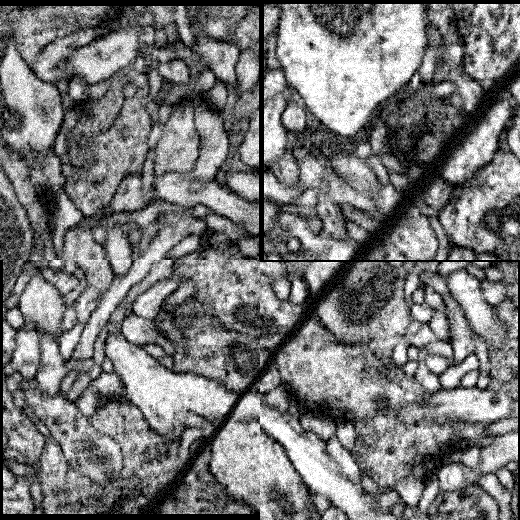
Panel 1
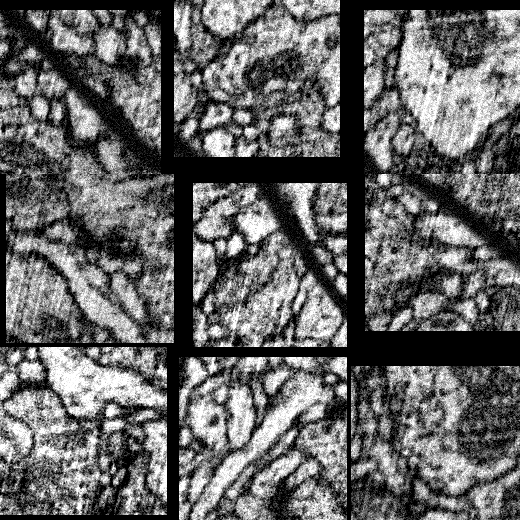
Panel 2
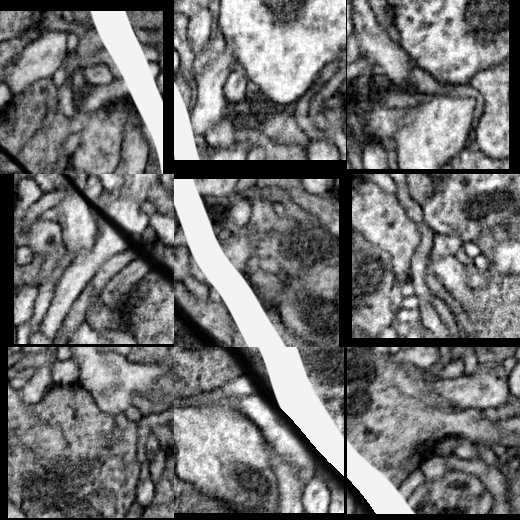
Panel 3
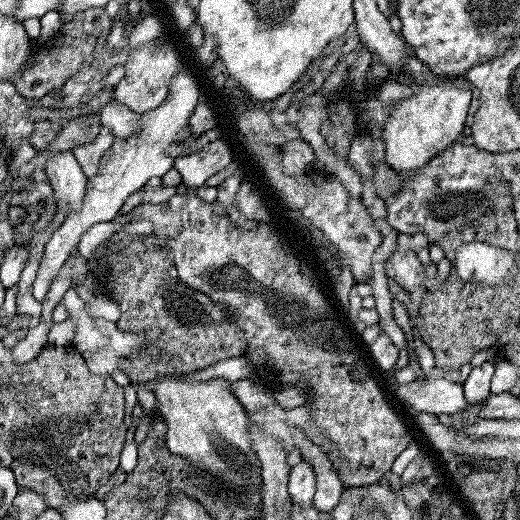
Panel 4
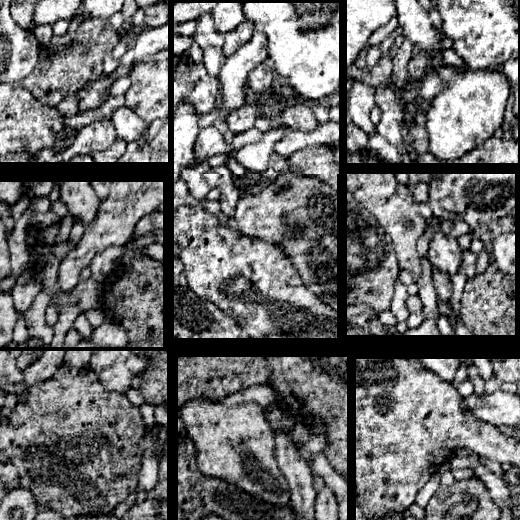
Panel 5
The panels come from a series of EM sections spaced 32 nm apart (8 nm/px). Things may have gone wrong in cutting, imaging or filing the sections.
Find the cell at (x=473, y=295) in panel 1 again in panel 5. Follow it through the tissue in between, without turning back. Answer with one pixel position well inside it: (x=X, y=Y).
(x=444, y=255)

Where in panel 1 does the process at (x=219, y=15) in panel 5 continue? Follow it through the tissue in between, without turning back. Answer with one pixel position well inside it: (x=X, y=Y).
(x=250, y=71)

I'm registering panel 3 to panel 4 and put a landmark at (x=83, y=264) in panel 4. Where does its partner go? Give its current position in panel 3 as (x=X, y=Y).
(x=97, y=297)

